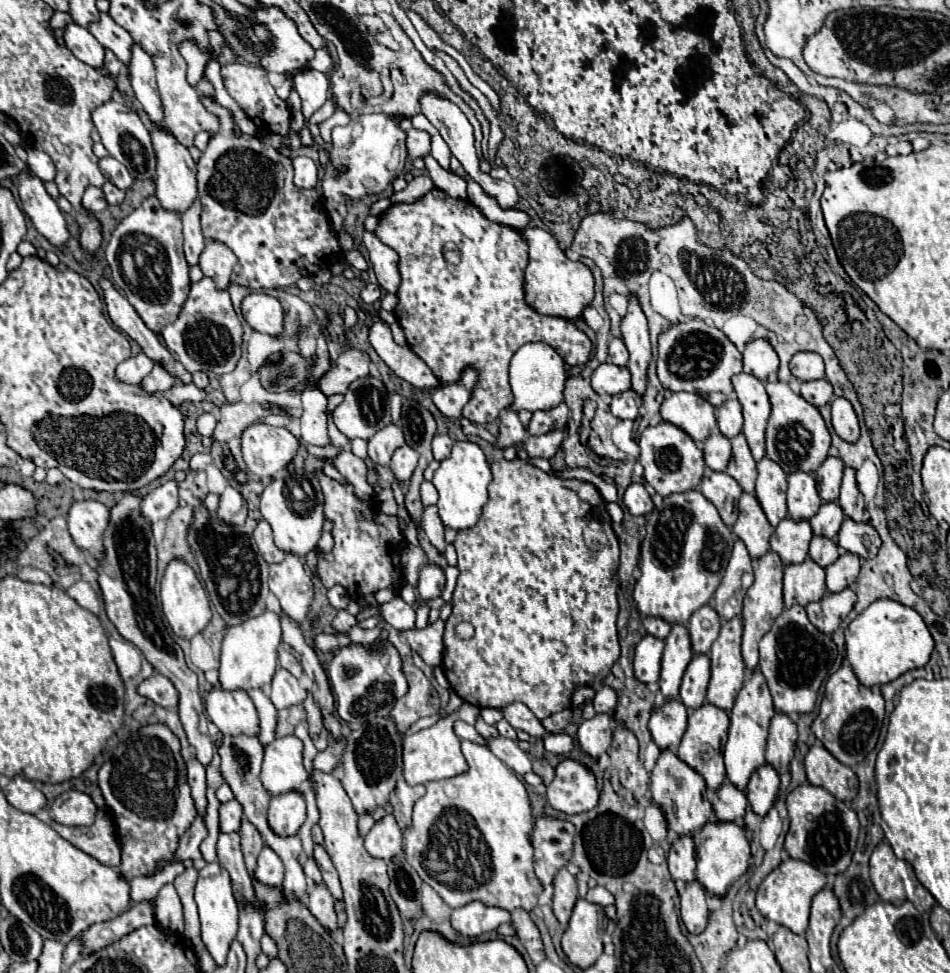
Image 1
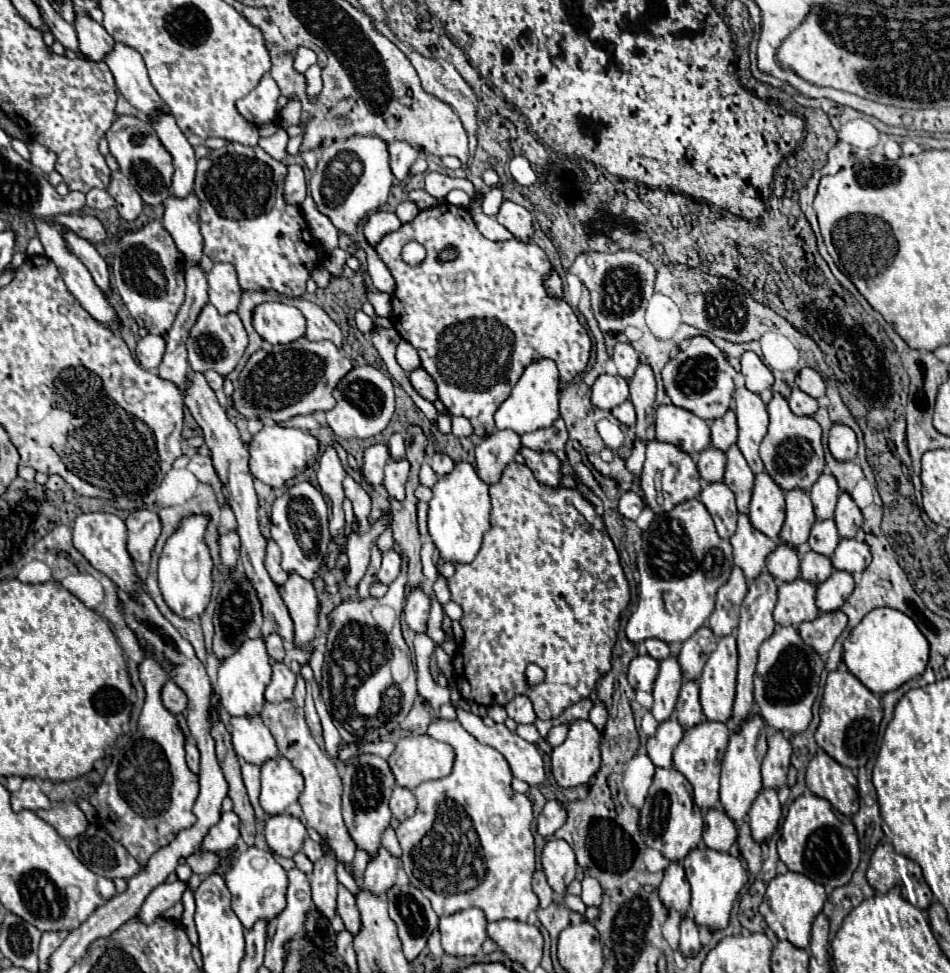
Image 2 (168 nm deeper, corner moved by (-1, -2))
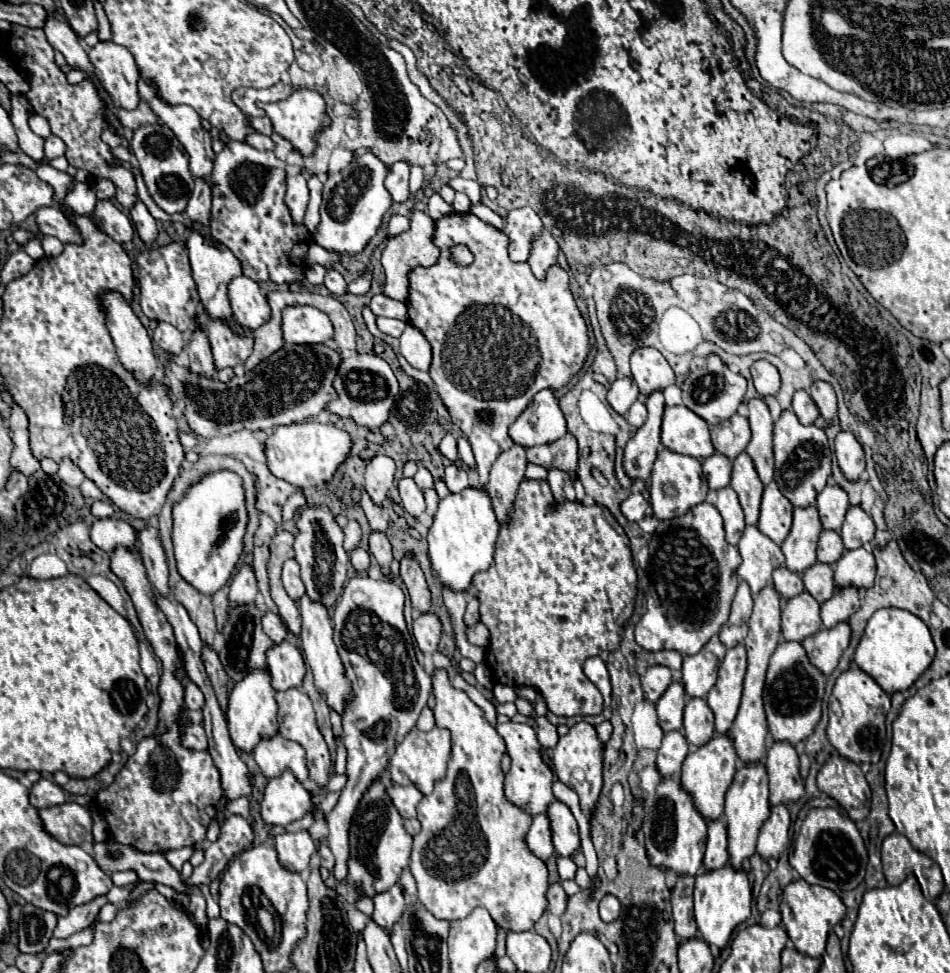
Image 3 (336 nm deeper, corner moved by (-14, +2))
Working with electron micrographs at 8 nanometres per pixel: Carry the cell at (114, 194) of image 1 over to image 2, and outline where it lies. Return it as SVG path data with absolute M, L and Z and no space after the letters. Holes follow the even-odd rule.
M91 189L85 199L87 199L87 207L99 209L99 211L105 211L105 209L113 207L113 203L115 203L105 189Z

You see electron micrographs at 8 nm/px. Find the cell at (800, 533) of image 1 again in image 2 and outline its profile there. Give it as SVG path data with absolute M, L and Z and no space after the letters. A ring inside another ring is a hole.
M777 547L767 557L767 571L781 583L789 583L799 577L799 555L791 547Z

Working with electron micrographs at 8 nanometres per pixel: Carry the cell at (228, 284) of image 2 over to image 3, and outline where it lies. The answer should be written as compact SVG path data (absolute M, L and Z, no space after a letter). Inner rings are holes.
M240 275L232 279L232 283L228 285L228 299L234 319L246 329L254 331L270 317L270 305L260 291L260 285L250 277Z

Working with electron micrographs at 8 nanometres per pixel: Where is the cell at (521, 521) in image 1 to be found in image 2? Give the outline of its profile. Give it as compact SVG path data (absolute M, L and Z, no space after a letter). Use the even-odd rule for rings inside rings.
M513 461L507 465L507 471L503 471L501 481L489 489L489 495L491 495L491 529L483 535L481 551L477 553L473 563L455 567L455 575L451 579L447 579L447 585L451 591L451 601L455 601L457 605L463 607L461 627L465 631L463 645L457 649L457 653L453 657L455 683L457 683L459 691L465 699L471 699L483 707L493 705L493 703L507 705L513 697L527 695L531 699L539 719L555 719L567 707L589 697L591 691L595 689L597 681L601 679L601 675L605 675L611 669L611 649L613 649L615 639L617 639L615 623L629 605L629 585L625 581L625 573L623 573L623 567L619 563L619 553L617 553L613 541L609 539L607 531L603 529L601 517L595 513L593 505L585 497L581 497L575 489L559 487L555 491L547 491L547 487L539 487L539 483L535 483L535 477L531 475L531 469L527 465ZM529 663L535 663L545 671L545 681L535 685L535 687L529 687L525 683L525 667Z

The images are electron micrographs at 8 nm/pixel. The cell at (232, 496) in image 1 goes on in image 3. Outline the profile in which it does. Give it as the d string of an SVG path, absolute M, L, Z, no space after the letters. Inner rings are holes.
M242 563L242 567L238 569L238 573L234 575L234 579L230 583L230 595L228 595L230 607L254 603L256 593L258 593L258 585L256 585L254 569L248 563Z

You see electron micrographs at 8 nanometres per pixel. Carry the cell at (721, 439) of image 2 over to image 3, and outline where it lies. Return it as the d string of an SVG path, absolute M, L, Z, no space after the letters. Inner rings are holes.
M732 415L730 419L718 423L716 427L712 427L712 443L714 449L722 455L726 455L728 459L734 459L738 453L742 453L746 449L750 441L750 425L748 419L742 415Z

